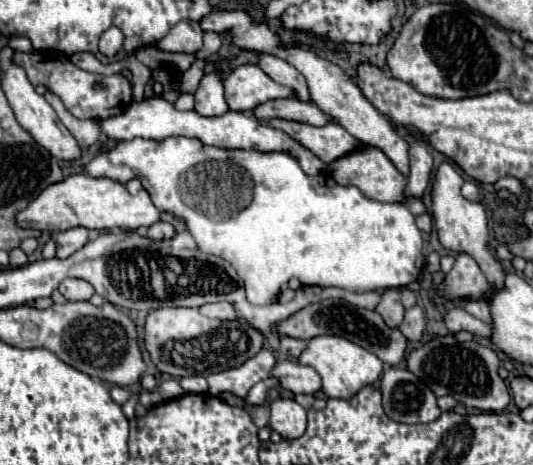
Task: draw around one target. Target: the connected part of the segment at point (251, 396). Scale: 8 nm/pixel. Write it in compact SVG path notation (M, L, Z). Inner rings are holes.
M269 377L269 379L265 379L265 381L259 381L259 383L247 393L245 401L251 403L251 405L263 405L267 391L269 391L271 387L275 387L275 385L279 385L279 379L275 379L275 377Z

